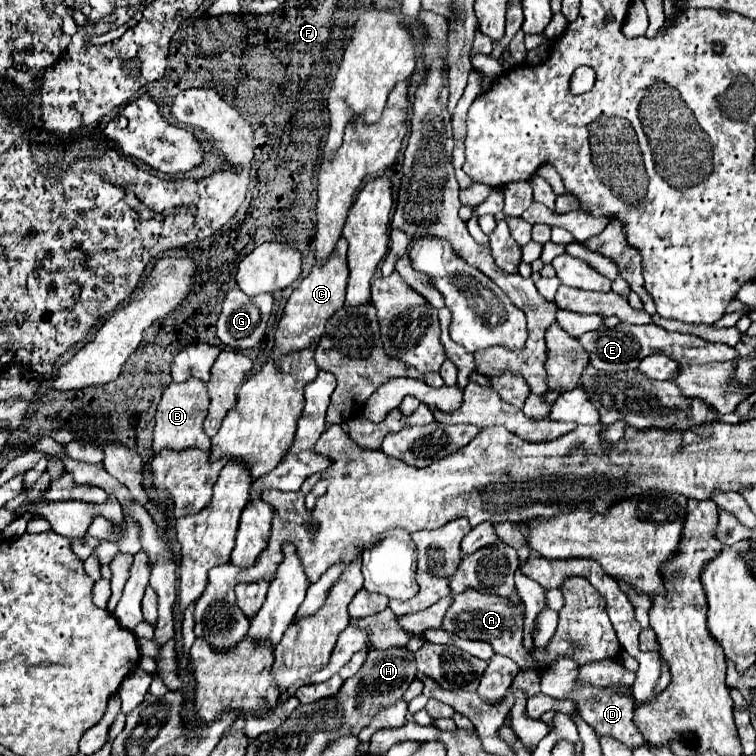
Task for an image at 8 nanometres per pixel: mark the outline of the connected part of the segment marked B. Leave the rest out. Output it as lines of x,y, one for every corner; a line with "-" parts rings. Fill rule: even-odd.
191,377
191,381
183,381
183,383
171,381
169,387
163,391
163,397
157,405
153,451
155,453
159,453
161,449
181,451
181,449
189,449
189,447
209,451
211,439
203,433
203,419
207,415
207,407
209,407
209,395
207,395
207,387
203,381
195,381
193,377

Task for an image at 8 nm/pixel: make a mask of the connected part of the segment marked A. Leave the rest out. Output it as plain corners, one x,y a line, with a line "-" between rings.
467,589
465,593
453,595
453,603
447,609
447,617
443,617
441,629
447,633
455,633
463,639
471,641
487,641
495,647
495,653
513,659
523,669
539,669
539,663
533,655
523,647
523,607
513,605
497,595
479,593
475,589

